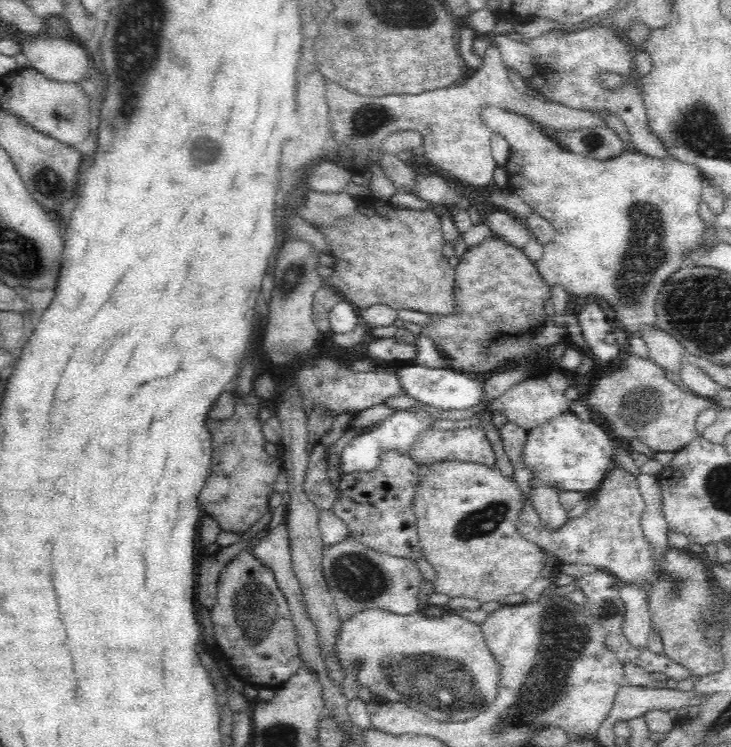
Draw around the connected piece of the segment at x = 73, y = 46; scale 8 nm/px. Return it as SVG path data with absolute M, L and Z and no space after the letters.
M40 36L22 44L20 52L32 68L50 80L78 84L90 78L90 58L84 44Z

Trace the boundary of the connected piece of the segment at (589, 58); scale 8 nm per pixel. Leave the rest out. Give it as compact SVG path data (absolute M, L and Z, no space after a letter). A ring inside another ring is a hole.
M592 24L584 30L578 32L562 32L562 30L552 30L546 32L538 38L532 38L530 42L522 44L518 40L512 40L506 30L498 30L492 34L492 44L498 46L500 58L504 64L516 68L516 72L522 76L522 80L536 90L540 96L546 100L568 106L574 110L608 110L616 114L618 118L624 120L628 126L628 132L632 136L632 144L636 152L646 154L650 158L670 158L666 148L662 146L660 138L648 128L648 114L644 108L644 100L640 94L640 84L638 76L632 70L632 58L634 52L630 46L624 42L622 36L618 36L616 28L602 26L602 24ZM600 72L614 72L624 78L628 78L628 84L620 90L608 92L598 84L598 74Z

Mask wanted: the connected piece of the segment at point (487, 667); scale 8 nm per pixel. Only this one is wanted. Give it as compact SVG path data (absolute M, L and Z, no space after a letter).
M362 610L342 622L342 632L336 638L336 658L342 672L356 672L360 688L370 688L372 696L386 698L388 702L402 702L446 724L466 722L486 712L486 706L498 696L502 672L486 646L482 628L456 612L430 618L424 612L400 616L388 610Z

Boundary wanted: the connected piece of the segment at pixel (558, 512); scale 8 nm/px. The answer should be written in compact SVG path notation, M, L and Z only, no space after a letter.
M530 480L530 488L526 488L526 494L532 500L532 506L536 508L542 526L548 530L560 530L566 522L568 522L568 510L564 510L560 506L560 498L558 498L558 490L552 488L548 482L544 480Z

